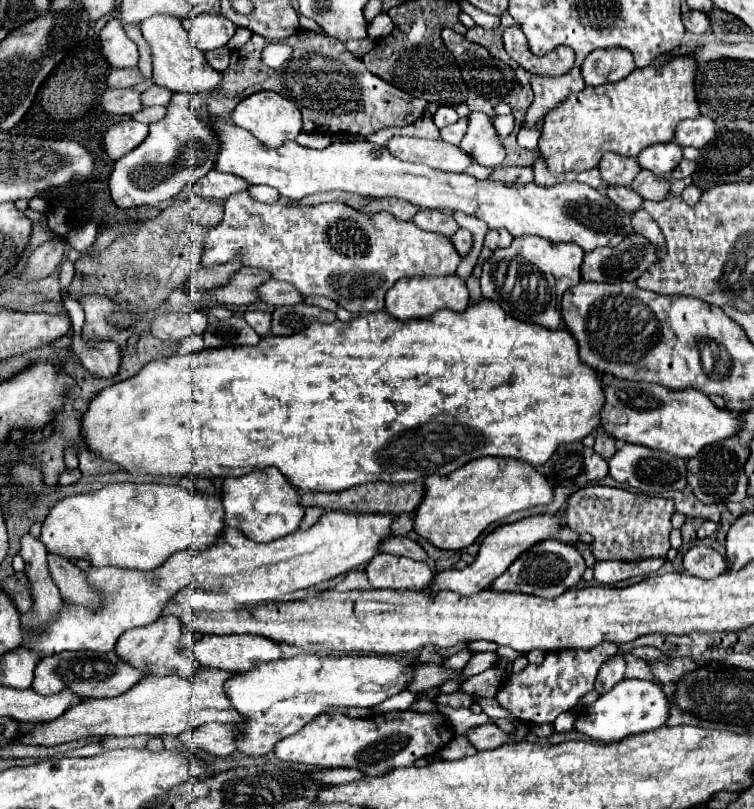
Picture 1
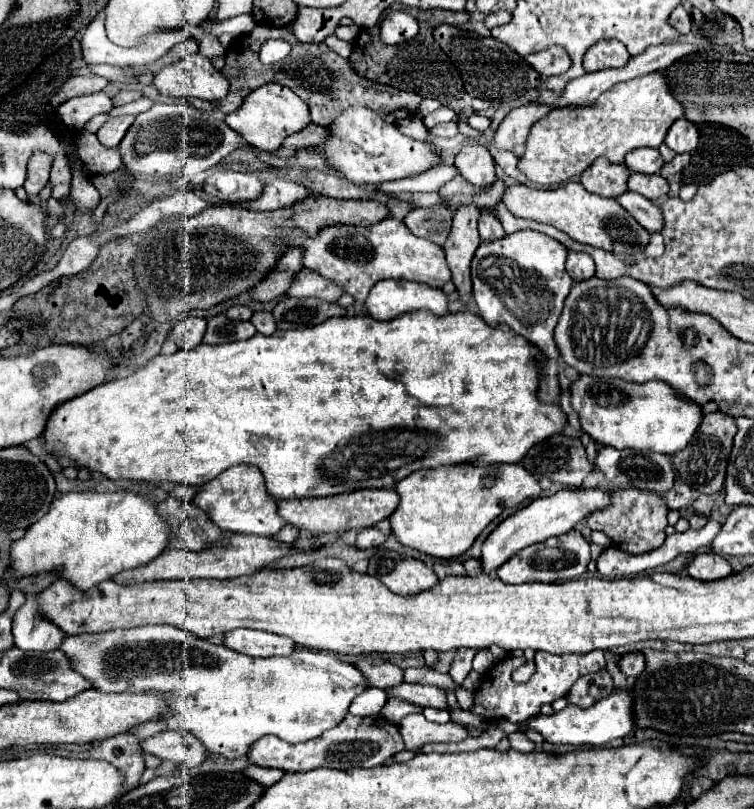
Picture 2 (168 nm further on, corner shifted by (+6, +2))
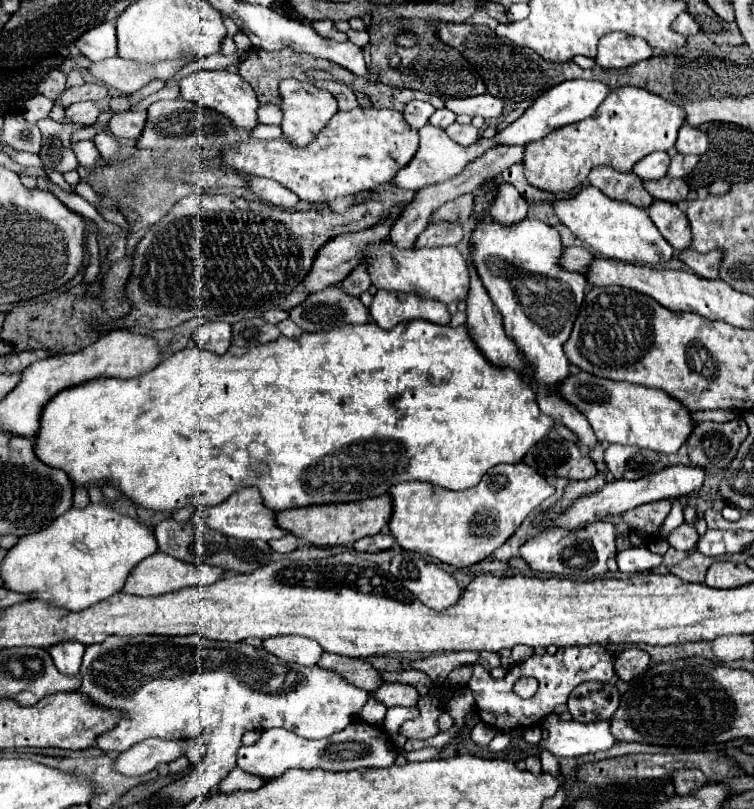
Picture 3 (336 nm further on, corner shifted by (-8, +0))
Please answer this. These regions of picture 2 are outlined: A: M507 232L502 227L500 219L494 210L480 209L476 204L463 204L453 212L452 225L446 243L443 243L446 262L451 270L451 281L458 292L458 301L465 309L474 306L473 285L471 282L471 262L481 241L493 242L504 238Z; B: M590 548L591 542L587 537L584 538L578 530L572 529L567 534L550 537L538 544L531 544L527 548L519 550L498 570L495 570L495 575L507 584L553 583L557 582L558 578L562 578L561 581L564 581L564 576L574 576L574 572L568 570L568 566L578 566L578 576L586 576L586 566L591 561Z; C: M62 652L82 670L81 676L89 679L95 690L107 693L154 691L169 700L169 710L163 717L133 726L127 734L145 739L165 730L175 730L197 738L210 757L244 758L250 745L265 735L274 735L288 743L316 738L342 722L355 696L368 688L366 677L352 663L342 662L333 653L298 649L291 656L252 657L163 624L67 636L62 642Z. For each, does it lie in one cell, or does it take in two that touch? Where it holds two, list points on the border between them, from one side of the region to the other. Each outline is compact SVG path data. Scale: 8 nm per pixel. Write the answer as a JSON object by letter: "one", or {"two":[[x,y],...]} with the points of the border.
{"A":{"two":[[482,210],[477,224],[478,235],[481,240]]},"B":"one","C":"one"}

